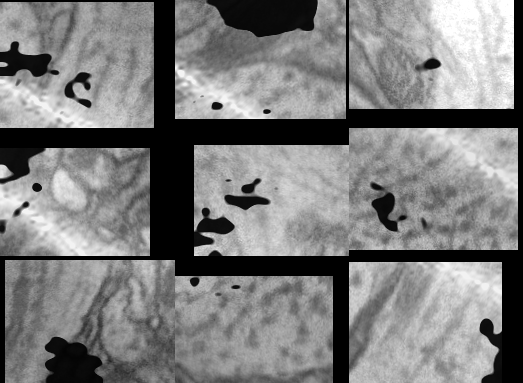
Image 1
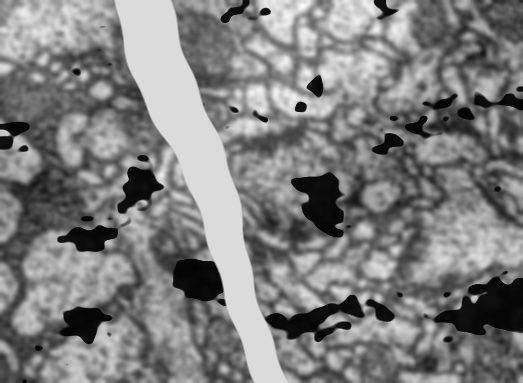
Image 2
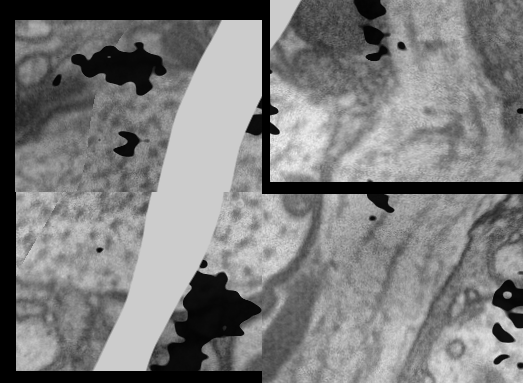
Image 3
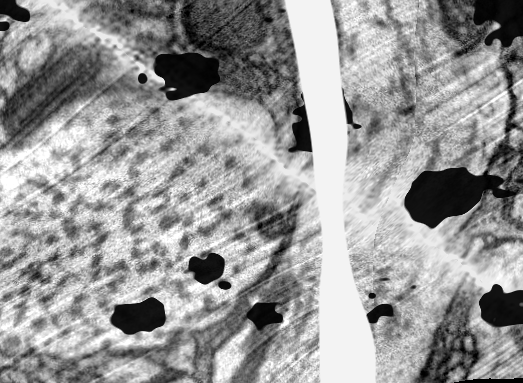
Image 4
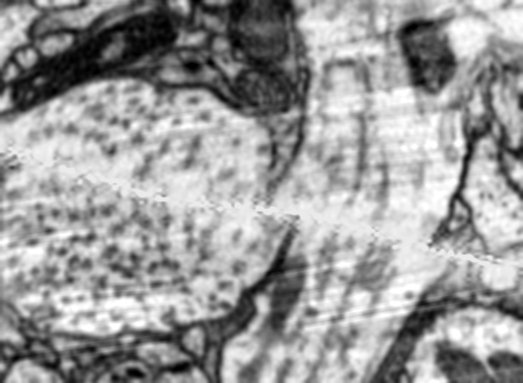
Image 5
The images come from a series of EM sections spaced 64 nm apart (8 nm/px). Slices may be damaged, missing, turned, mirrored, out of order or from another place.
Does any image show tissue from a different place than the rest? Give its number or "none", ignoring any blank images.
2

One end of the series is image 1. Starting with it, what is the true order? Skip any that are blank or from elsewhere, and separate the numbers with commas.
1, 5, 4, 3

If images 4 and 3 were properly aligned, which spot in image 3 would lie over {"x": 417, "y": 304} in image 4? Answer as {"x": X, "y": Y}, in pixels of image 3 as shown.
{"x": 387, "y": 340}

